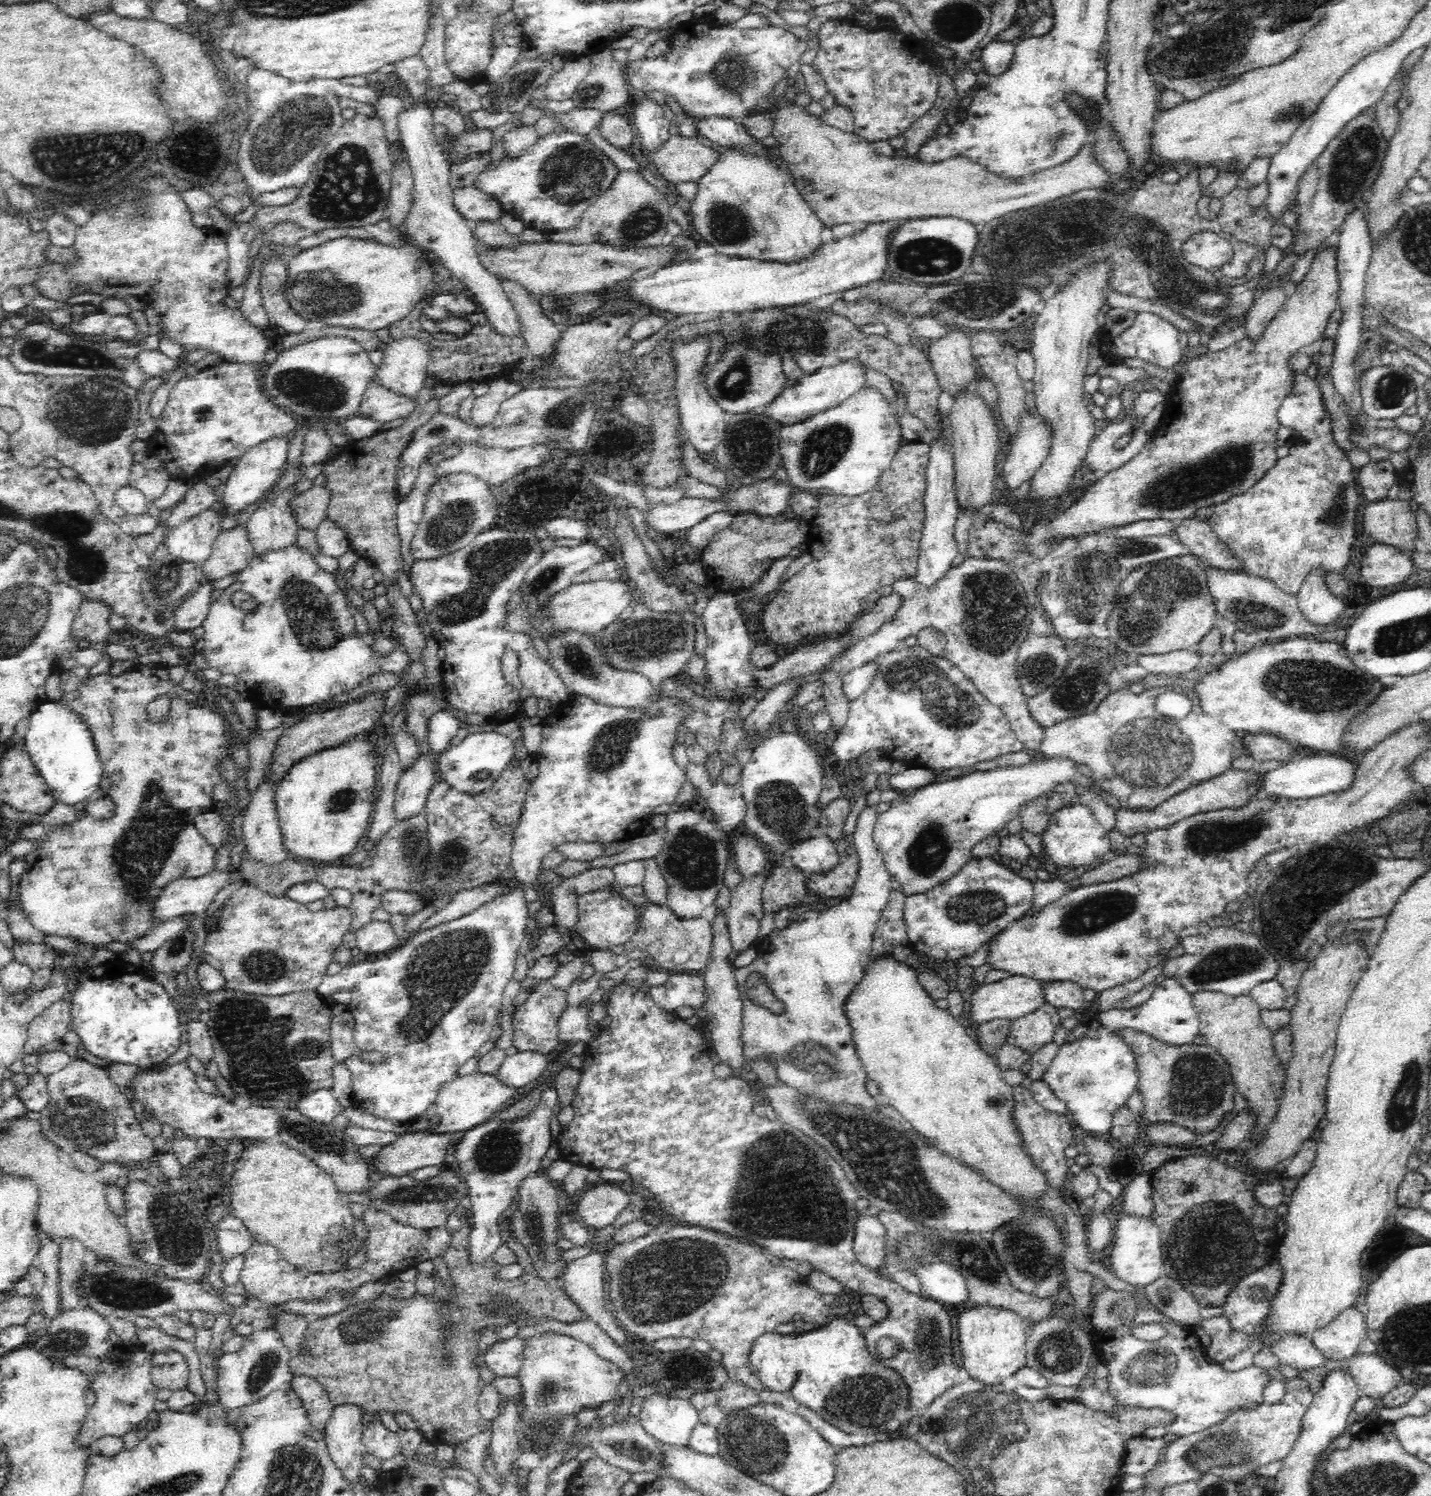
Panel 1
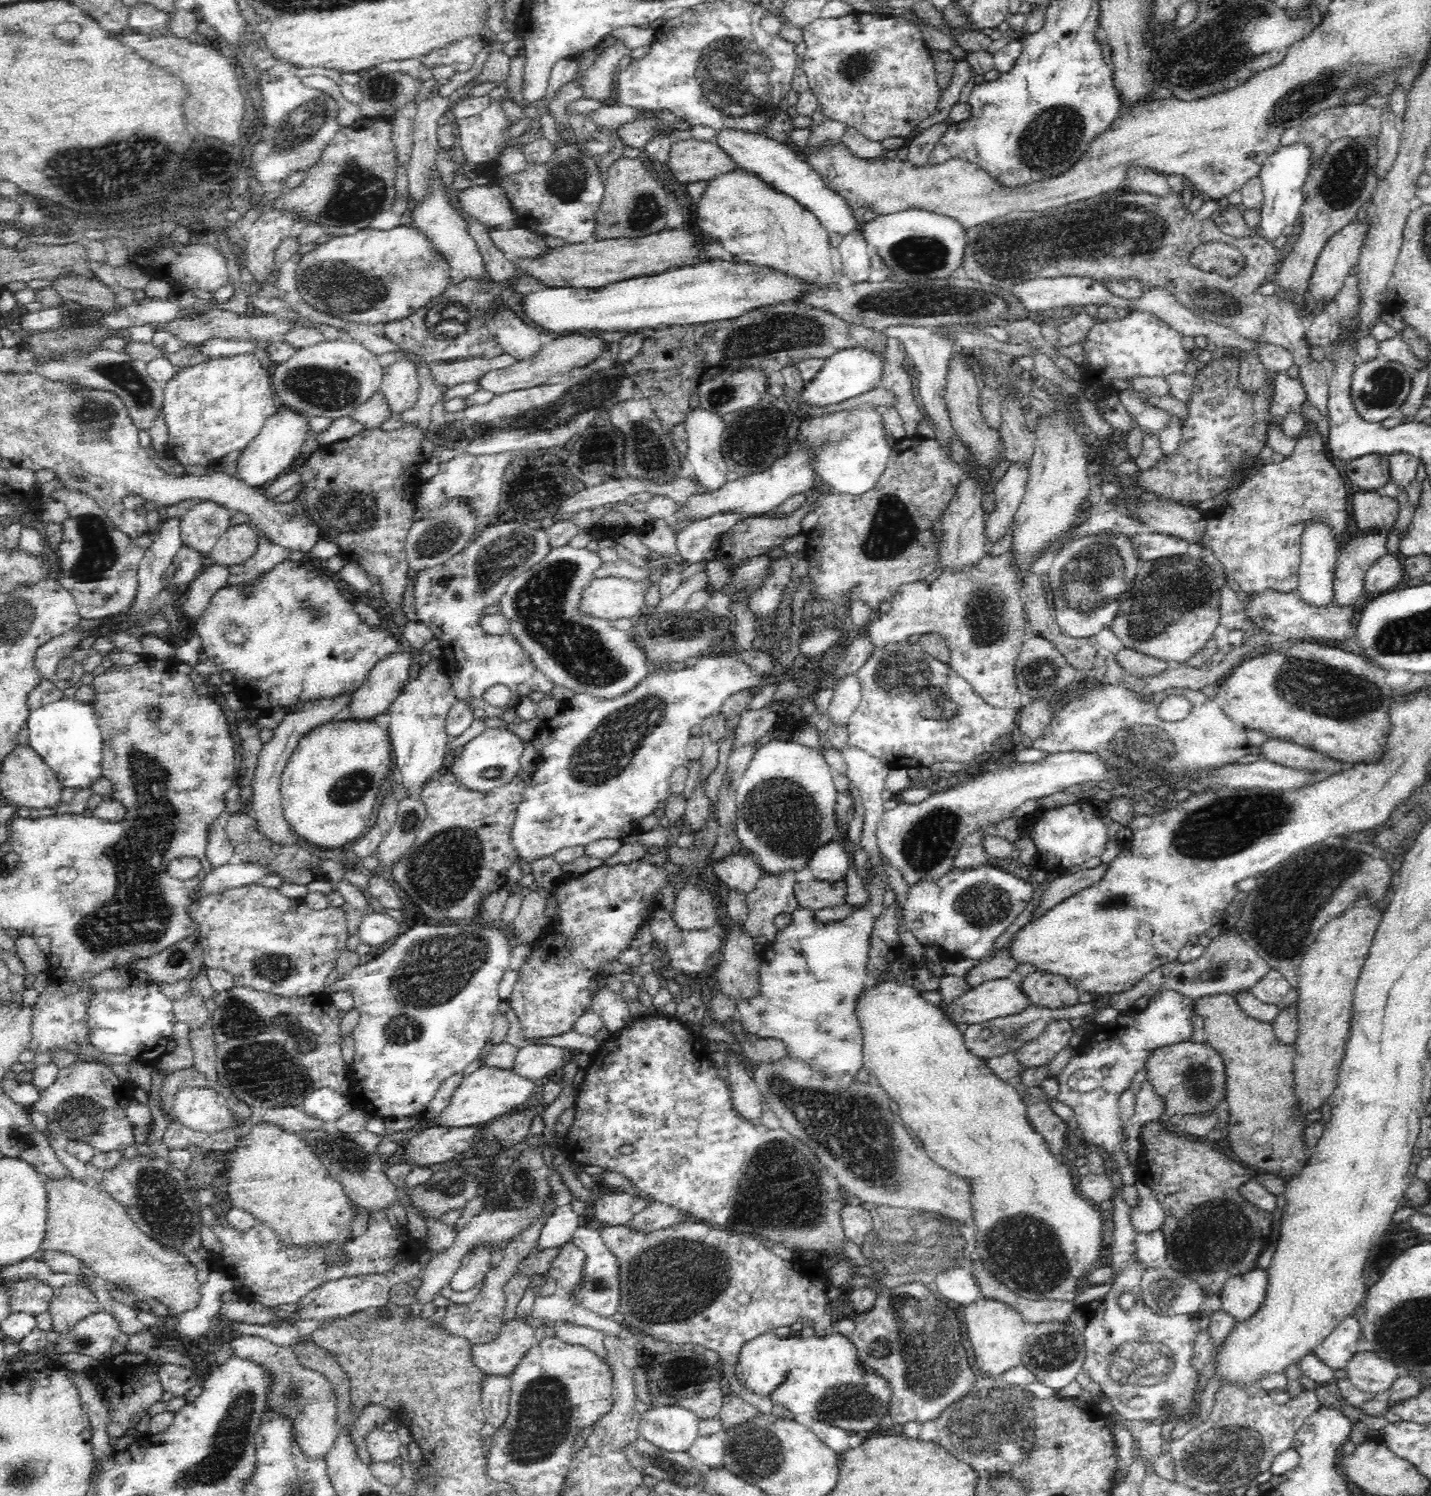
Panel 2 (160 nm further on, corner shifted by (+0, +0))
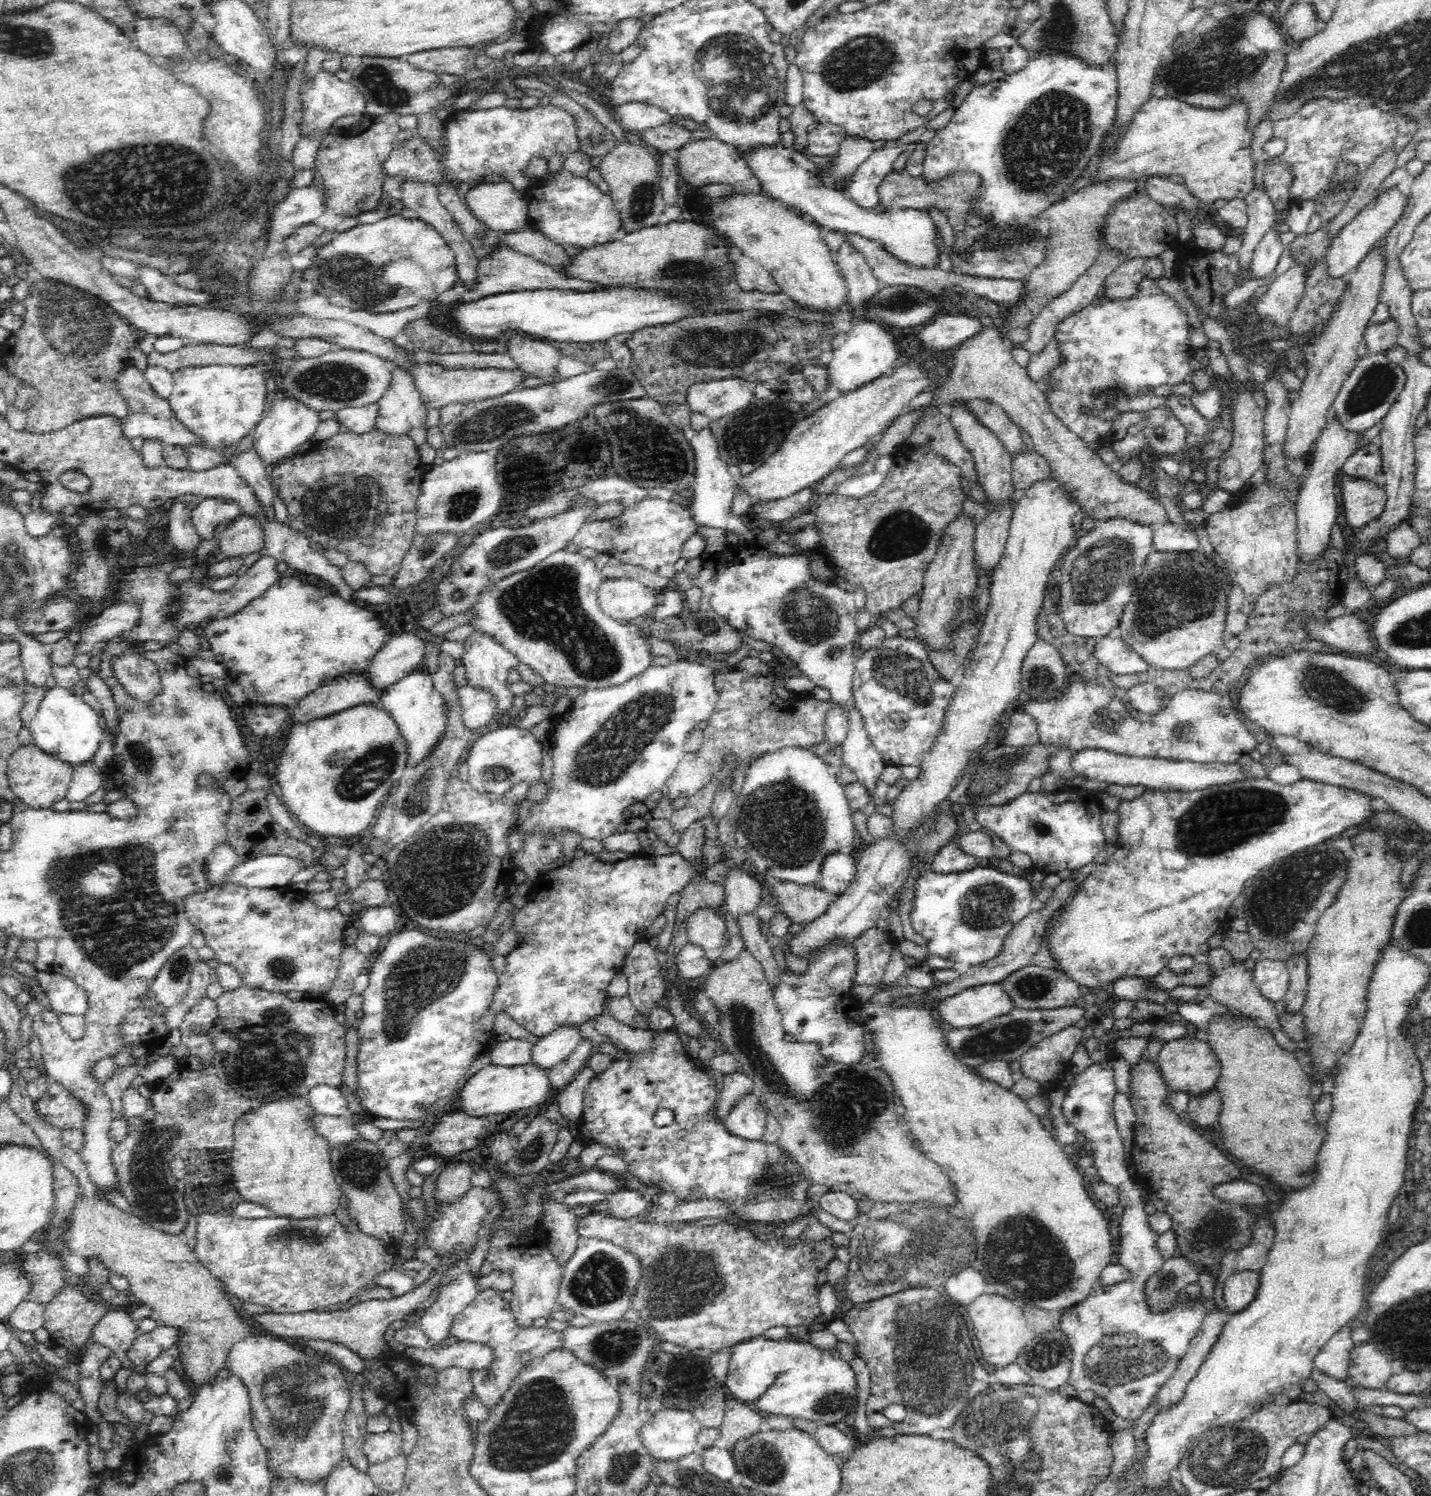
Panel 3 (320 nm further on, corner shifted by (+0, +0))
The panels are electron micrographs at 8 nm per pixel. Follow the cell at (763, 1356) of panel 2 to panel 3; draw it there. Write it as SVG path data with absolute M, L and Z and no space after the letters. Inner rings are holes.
M762 1336L745 1340L732 1349L725 1382L727 1394L754 1403L763 1413L834 1425L844 1423L858 1408L858 1380L850 1362L840 1358L836 1347L824 1350L794 1337L776 1341Z

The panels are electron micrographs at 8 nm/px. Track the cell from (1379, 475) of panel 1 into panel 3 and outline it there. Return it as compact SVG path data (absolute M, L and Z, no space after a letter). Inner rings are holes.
M1377 441L1364 446L1362 450L1358 450L1356 454L1350 456L1342 465L1341 472L1354 479L1376 482L1378 474L1383 472L1382 451Z

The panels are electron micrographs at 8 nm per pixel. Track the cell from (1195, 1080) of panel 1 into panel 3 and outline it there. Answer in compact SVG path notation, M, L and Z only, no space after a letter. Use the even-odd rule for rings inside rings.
M1192 1035L1164 1045L1155 1062L1168 1091L1170 1093L1182 1092L1188 1094L1190 1098L1202 1097L1215 1090L1221 1074L1218 1056L1207 1042L1198 1040Z

